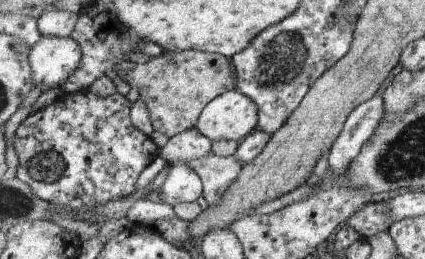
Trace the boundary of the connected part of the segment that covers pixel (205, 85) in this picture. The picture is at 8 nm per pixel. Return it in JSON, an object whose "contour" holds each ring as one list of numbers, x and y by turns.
{"contour":[[199,49,163,51,148,62,137,63,120,76,130,88,138,89,140,100,149,110,153,129,169,138,195,128,213,100,236,88,227,56]]}

